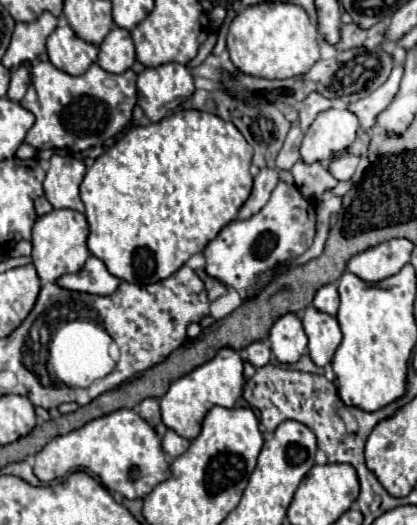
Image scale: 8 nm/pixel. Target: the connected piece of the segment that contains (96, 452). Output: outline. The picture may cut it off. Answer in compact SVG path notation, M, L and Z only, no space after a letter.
M128 408L96 418L70 434L58 436L36 454L34 472L42 482L62 478L64 474L80 468L90 470L106 488L128 500L144 498L150 490L154 490L154 486L158 486L158 482L170 478L170 464L162 454L162 440L136 410Z

